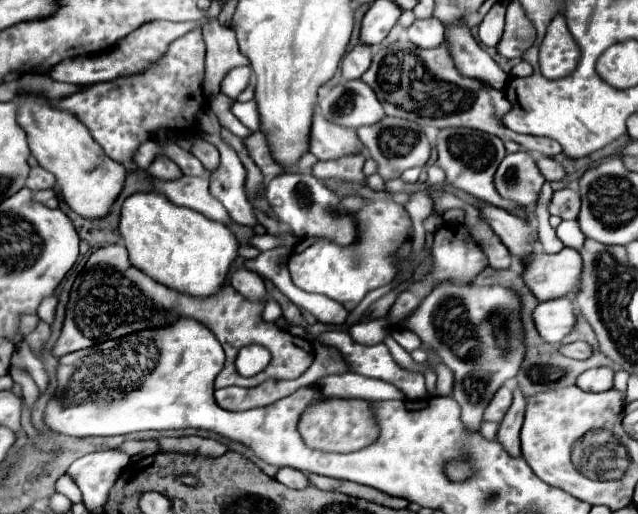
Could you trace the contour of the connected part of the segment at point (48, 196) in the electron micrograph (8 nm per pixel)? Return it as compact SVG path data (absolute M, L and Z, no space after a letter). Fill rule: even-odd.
M45 189L45 191L37 191L37 193L33 193L33 201L39 201L41 205L51 207L51 209L57 207L57 195L55 195L53 189Z

